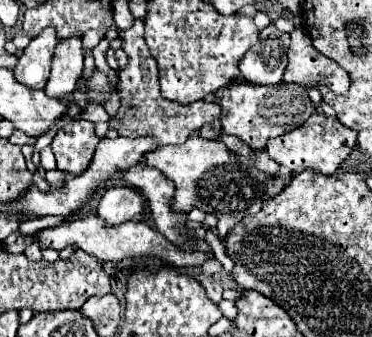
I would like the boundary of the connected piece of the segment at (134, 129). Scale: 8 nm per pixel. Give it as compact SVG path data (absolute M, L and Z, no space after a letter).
M135 18L133 26L127 30L119 30L121 38L121 48L125 50L129 62L123 70L117 72L119 78L119 102L121 108L111 118L109 126L117 130L119 136L127 138L141 138L141 136L153 136L155 138L155 148L161 148L165 144L183 144L193 130L199 130L203 124L219 120L221 108L217 102L193 102L189 106L183 104L173 104L165 100L159 92L159 78L157 78L157 64L153 56L149 54L149 48L143 38L143 20Z

